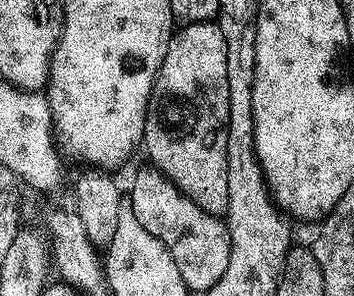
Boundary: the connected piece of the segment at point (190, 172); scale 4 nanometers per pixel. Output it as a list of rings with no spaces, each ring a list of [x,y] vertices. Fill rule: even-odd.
[[[219,22],[185,23],[173,34],[170,49],[166,49],[166,57],[162,61],[162,69],[158,69],[158,77],[152,86],[152,96],[148,102],[148,116],[144,126],[143,150],[148,150],[151,166],[156,167],[162,174],[170,177],[183,192],[186,192],[202,209],[211,215],[221,217],[228,214],[230,201],[230,181],[226,175],[226,145],[228,144],[228,122],[230,121],[230,81],[226,81],[226,37],[222,37]]]

